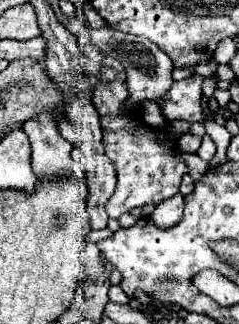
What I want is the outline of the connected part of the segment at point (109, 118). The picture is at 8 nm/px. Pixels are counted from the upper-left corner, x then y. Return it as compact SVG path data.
M99 78L93 92L93 104L101 114L105 154L109 156L109 160L113 160L117 172L117 186L107 202L109 218L119 218L121 214L137 206L157 204L165 198L175 196L179 192L181 178L189 172L183 158L175 156L175 142L167 134L159 140L157 134L161 130L145 124L139 112L133 106L127 106L127 96L129 94L125 90L125 82L121 80Z

